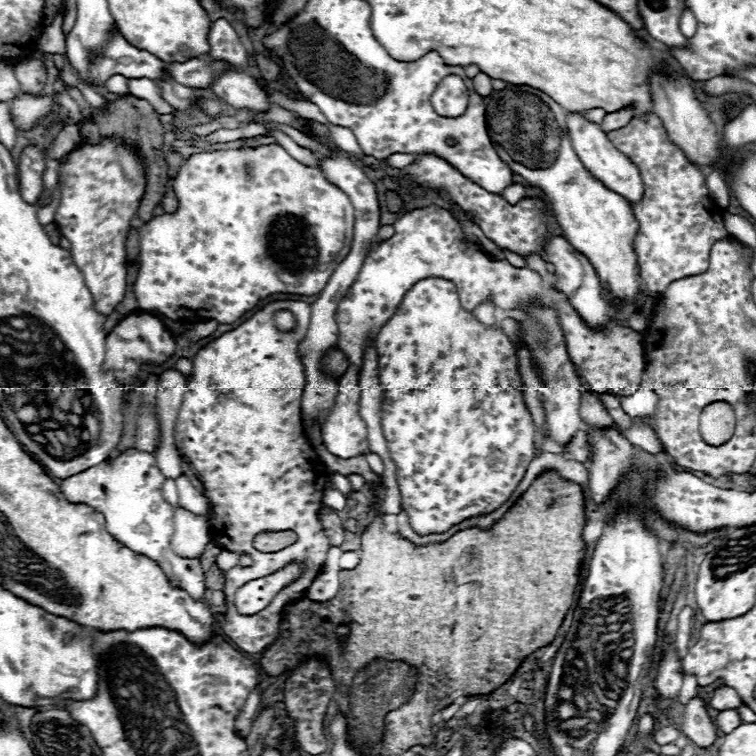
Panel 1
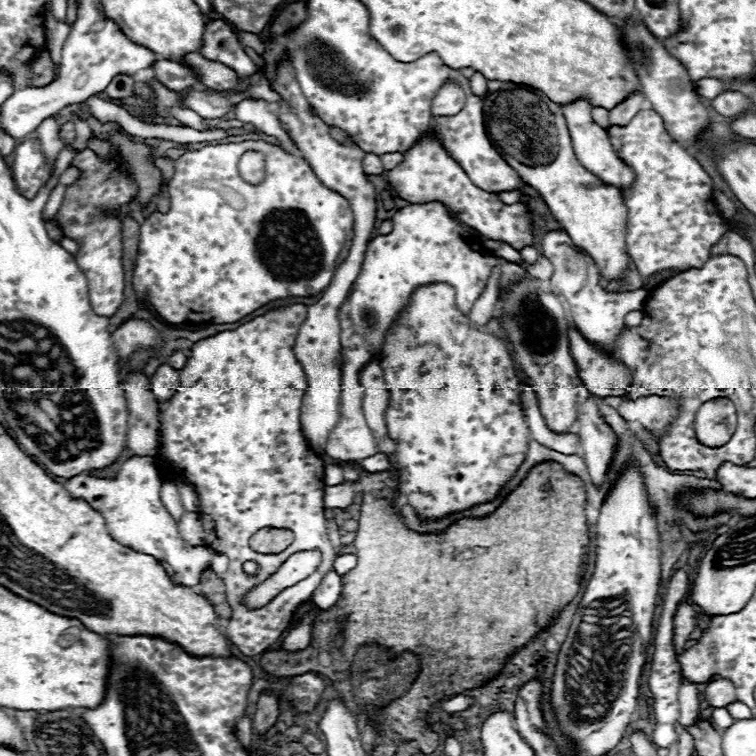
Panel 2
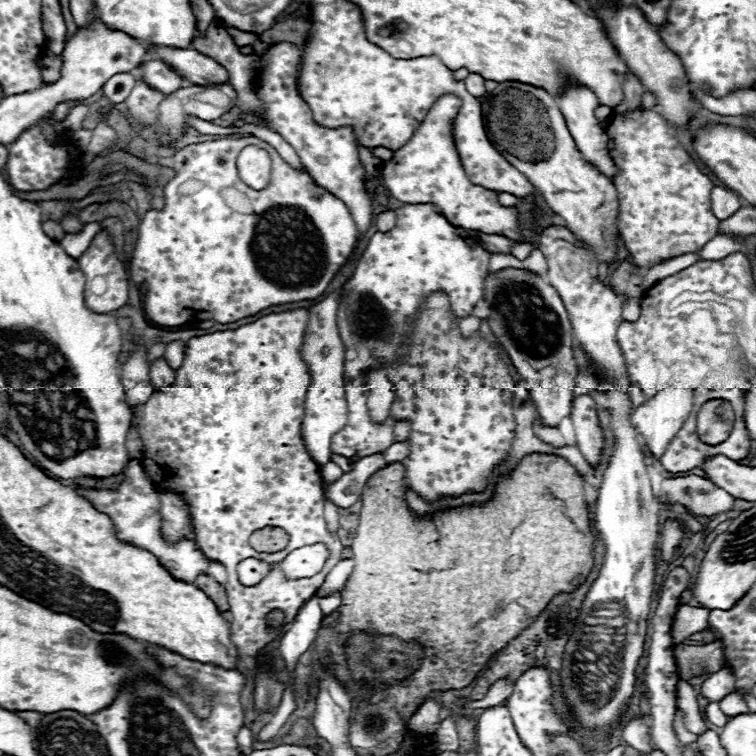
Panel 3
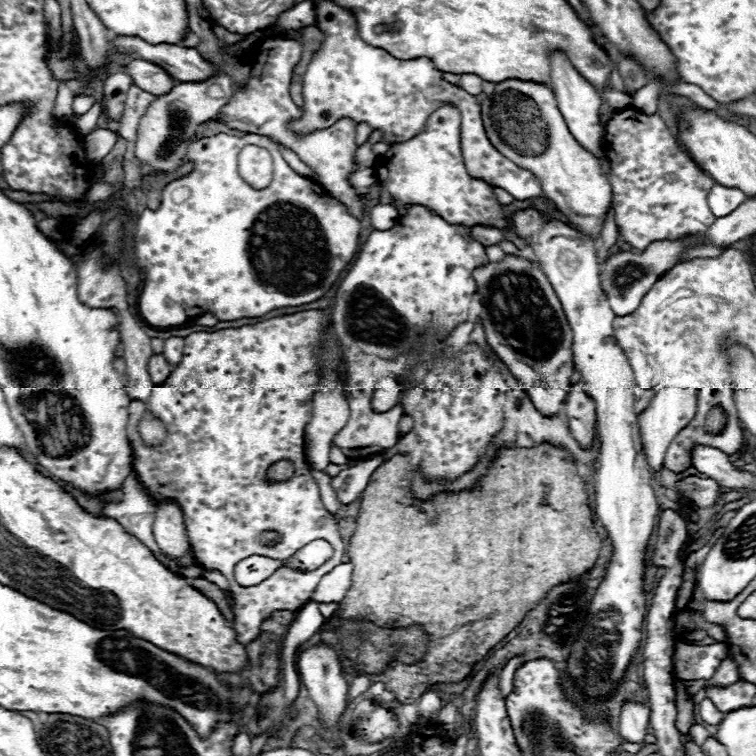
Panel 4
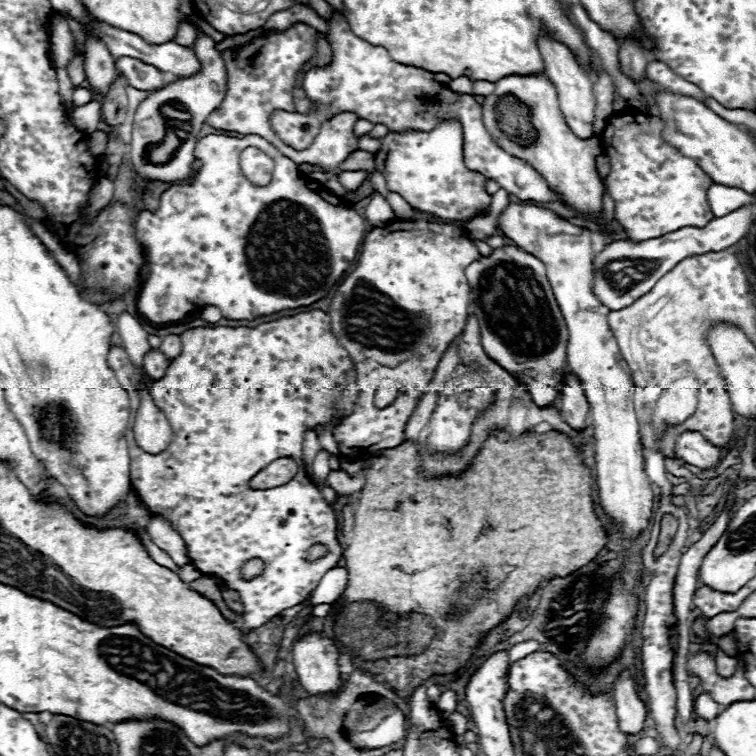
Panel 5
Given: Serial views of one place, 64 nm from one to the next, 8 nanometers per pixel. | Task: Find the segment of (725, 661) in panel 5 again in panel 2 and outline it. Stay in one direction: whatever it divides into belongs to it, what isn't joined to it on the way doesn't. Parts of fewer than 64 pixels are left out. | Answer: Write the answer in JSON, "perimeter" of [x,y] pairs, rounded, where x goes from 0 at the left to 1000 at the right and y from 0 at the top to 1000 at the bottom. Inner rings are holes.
{"perimeter":[[[942,897],[937,905],[934,905],[934,913],[931,913],[931,923],[939,934],[960,934],[963,929],[971,929],[974,926],[974,918],[971,918],[971,905],[960,897]]]}

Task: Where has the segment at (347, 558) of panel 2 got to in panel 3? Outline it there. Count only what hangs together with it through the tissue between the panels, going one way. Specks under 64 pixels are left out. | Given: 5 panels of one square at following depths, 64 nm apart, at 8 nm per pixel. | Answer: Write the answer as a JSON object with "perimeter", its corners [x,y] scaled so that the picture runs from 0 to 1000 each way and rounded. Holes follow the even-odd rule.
{"perimeter":[[[450,741],[439,754],[437,759],[431,762],[431,767],[426,770],[426,775],[418,780],[418,788],[426,791],[426,788],[439,788],[442,783],[452,783],[463,759],[466,759],[466,751],[468,751],[468,743],[466,741]]]}

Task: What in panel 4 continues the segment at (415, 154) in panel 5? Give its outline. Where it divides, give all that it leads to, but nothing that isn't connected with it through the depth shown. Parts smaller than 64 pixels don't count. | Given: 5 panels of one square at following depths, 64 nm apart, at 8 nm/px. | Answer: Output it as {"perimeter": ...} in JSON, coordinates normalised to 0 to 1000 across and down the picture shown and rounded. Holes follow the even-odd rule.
{"perimeter":[[[585,140],[566,156],[566,169],[537,188],[521,188],[508,206],[497,209],[497,230],[508,251],[534,270],[561,272],[582,283],[598,296],[651,296],[672,304],[672,288],[659,270],[651,246],[624,235],[611,214],[608,198],[608,148],[598,140]]]}

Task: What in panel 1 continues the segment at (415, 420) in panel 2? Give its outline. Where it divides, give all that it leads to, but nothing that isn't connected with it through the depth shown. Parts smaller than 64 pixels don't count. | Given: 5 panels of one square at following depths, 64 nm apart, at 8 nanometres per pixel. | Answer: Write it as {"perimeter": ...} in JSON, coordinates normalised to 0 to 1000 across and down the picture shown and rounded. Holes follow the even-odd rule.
{"perimeter":[[[563,368],[563,370],[556,370],[553,376],[548,376],[545,384],[540,384],[540,389],[534,392],[524,415],[505,431],[505,437],[497,447],[497,466],[500,466],[503,511],[508,516],[505,550],[503,550],[505,569],[508,569],[508,579],[513,582],[516,606],[526,619],[526,646],[532,653],[532,672],[542,683],[542,696],[553,706],[587,704],[595,696],[601,696],[622,683],[630,683],[638,677],[651,677],[664,664],[669,664],[675,659],[675,653],[680,651],[683,640],[690,635],[696,616],[706,603],[706,561],[704,561],[701,545],[690,529],[693,513],[690,513],[690,503],[685,495],[685,474],[683,474],[683,463],[680,463],[677,452],[672,450],[672,444],[664,442],[661,437],[638,431],[624,418],[624,413],[616,413],[608,405],[606,386],[598,373],[585,370],[585,368]]]}

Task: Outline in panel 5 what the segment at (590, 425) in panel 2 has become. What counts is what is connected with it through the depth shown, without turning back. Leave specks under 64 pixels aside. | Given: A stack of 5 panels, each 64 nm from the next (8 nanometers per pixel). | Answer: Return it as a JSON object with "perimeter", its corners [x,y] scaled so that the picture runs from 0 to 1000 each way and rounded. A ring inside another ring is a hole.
{"perimeter":[[[746,495],[746,511],[741,516],[741,537],[746,542],[746,553],[749,558],[762,569],[772,561],[775,548],[780,542],[780,534],[775,529],[775,521],[767,511],[767,505],[757,497],[757,495]]]}

